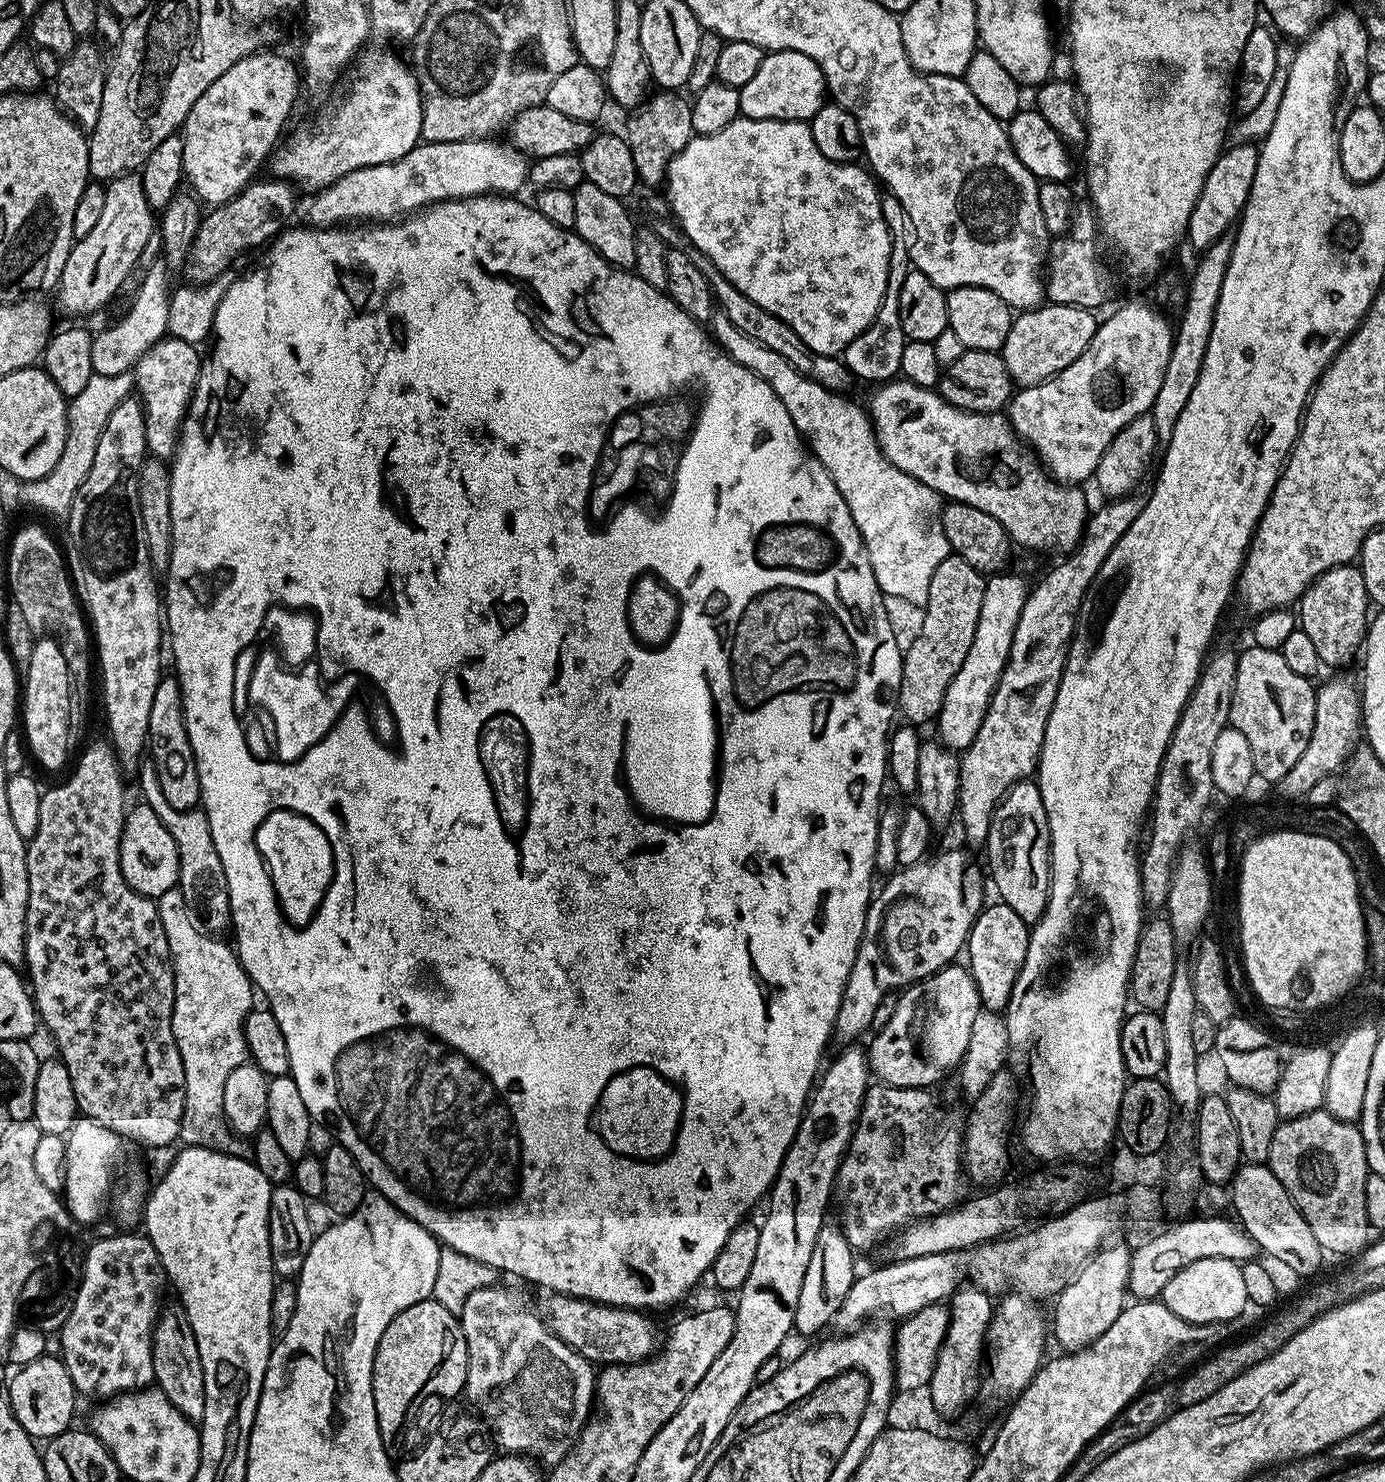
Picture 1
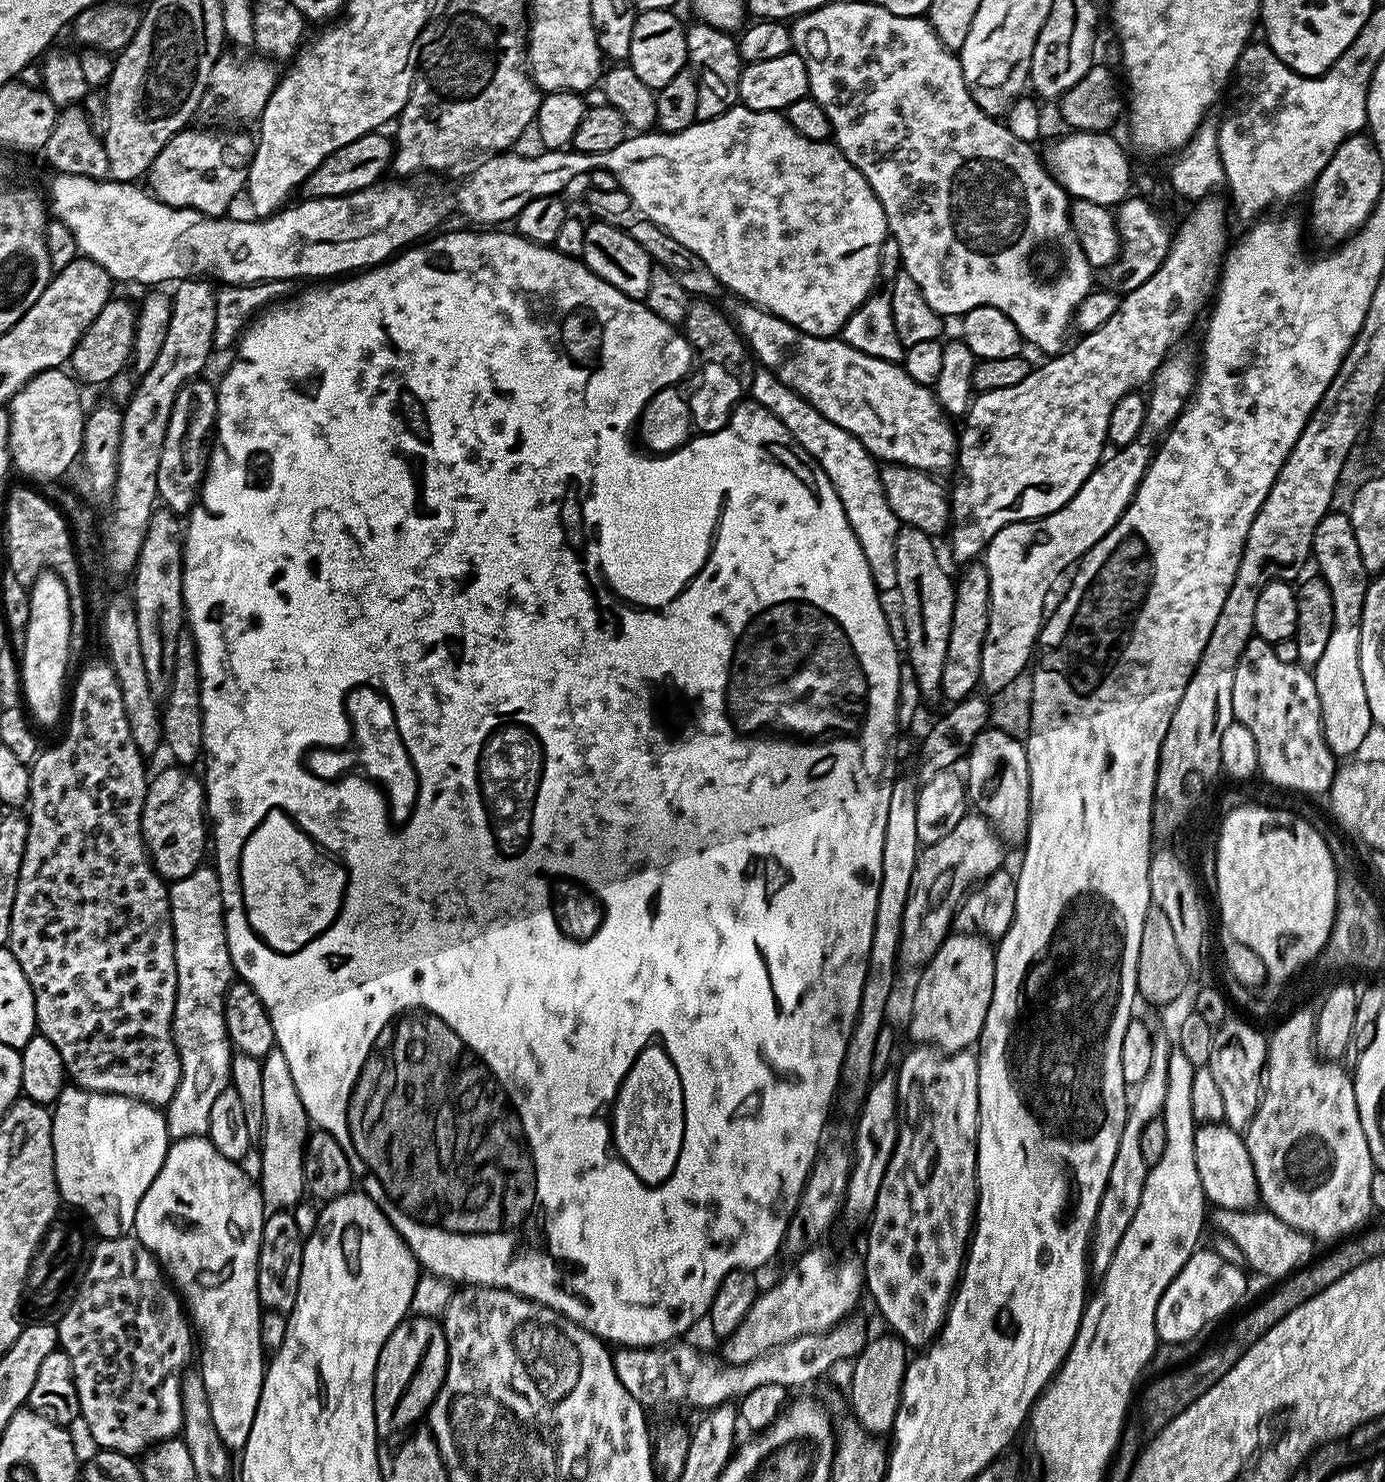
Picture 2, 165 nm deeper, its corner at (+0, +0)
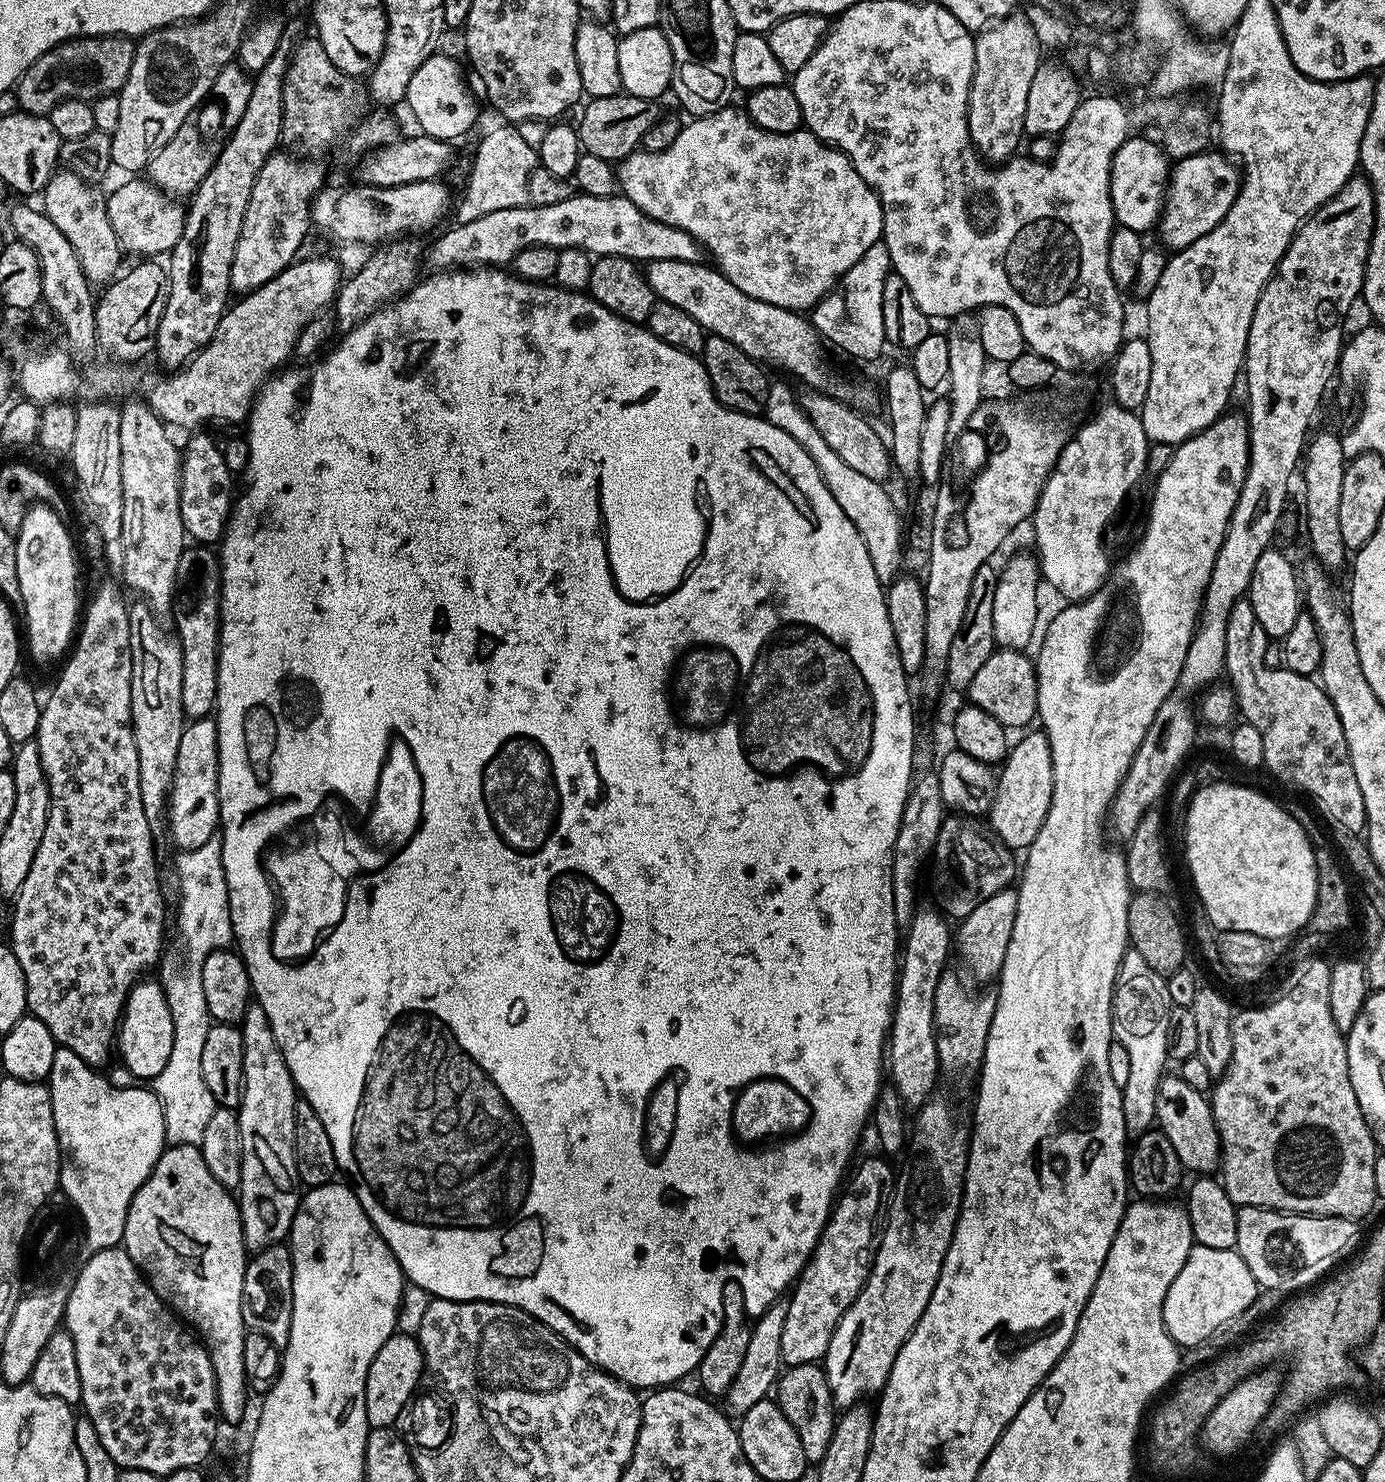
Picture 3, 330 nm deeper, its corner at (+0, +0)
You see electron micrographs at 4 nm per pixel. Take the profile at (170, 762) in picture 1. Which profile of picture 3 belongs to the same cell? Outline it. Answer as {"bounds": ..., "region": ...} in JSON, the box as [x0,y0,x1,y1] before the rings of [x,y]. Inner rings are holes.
{"bounds":[170,547,220,720],"region":[[[207,547],[193,549],[180,557],[179,575],[188,581],[183,581],[182,591],[175,597],[170,620],[176,623],[174,635],[182,650],[182,710],[188,720],[202,720],[213,715],[218,698],[220,562],[217,553]]]}

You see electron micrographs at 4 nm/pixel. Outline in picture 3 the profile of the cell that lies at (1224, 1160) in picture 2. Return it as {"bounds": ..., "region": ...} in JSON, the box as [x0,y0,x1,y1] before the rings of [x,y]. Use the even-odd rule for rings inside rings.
{"bounds":[1156,1074,1220,1174],"region":[[[1165,1074],[1160,1077],[1158,1094],[1156,1095],[1156,1119],[1159,1131],[1170,1138],[1170,1146],[1174,1146],[1174,1154],[1178,1154],[1181,1169],[1192,1171],[1192,1174],[1212,1174],[1220,1167],[1220,1135],[1214,1126],[1214,1114],[1209,1097],[1203,1092],[1194,1090],[1194,1086],[1186,1086],[1186,1082],[1178,1074]]]}

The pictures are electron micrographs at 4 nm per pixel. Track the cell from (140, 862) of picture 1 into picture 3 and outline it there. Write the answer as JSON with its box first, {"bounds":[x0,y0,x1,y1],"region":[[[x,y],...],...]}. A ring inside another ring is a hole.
{"bounds":[166,719,220,852],"region":[[[215,719],[188,720],[182,730],[178,746],[178,762],[174,762],[174,782],[168,792],[166,832],[177,844],[177,849],[189,852],[217,835],[220,828],[220,803],[218,802],[218,730]]]}

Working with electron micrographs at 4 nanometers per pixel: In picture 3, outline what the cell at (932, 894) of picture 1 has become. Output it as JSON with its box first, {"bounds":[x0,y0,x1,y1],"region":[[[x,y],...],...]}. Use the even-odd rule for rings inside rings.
{"bounds":[986,730,1054,850],"region":[[[1043,730],[1032,731],[1025,731],[1021,735],[1025,736],[1009,747],[996,777],[992,805],[986,813],[986,820],[992,823],[991,831],[995,839],[1013,850],[1026,850],[1034,838],[1038,838],[1038,830],[1042,830],[1042,822],[1046,822],[1046,814],[1050,810],[1050,798],[1054,790],[1054,762],[1048,734]]]}

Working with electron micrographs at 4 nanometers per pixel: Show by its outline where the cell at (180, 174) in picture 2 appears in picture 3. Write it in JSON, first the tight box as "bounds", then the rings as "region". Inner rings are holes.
{"bounds":[107,178,186,258],"region":[[[128,178],[111,193],[107,193],[108,217],[114,234],[120,240],[125,253],[137,252],[140,258],[156,258],[159,252],[171,253],[172,247],[182,238],[186,208],[171,196],[165,196],[155,184],[147,179]]]}

